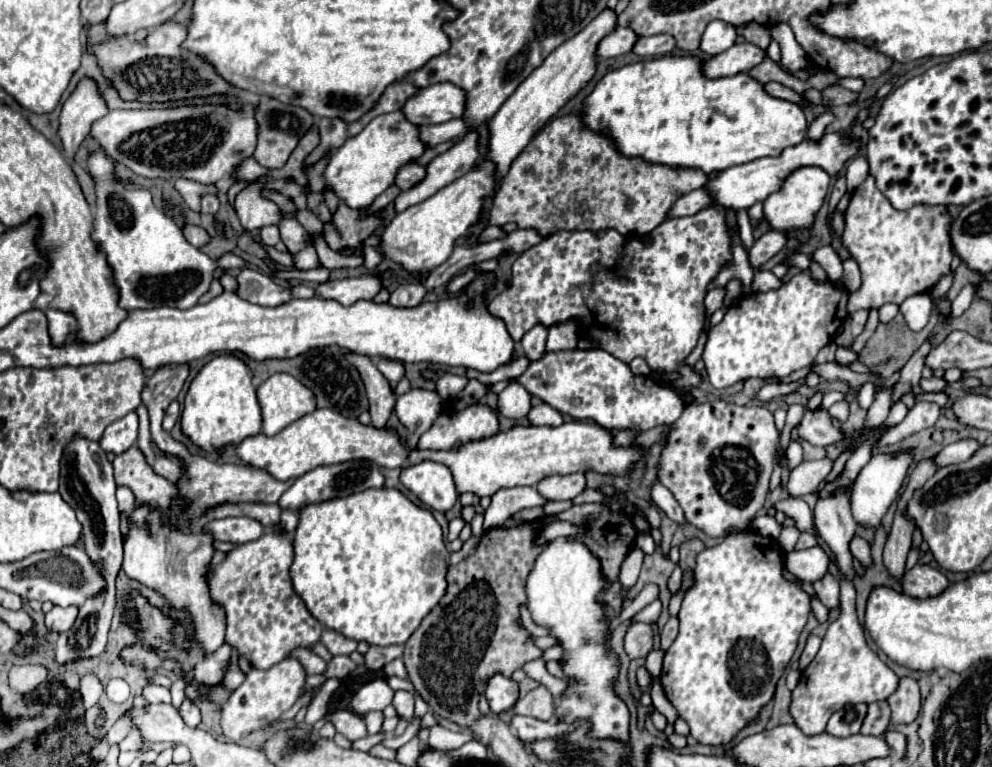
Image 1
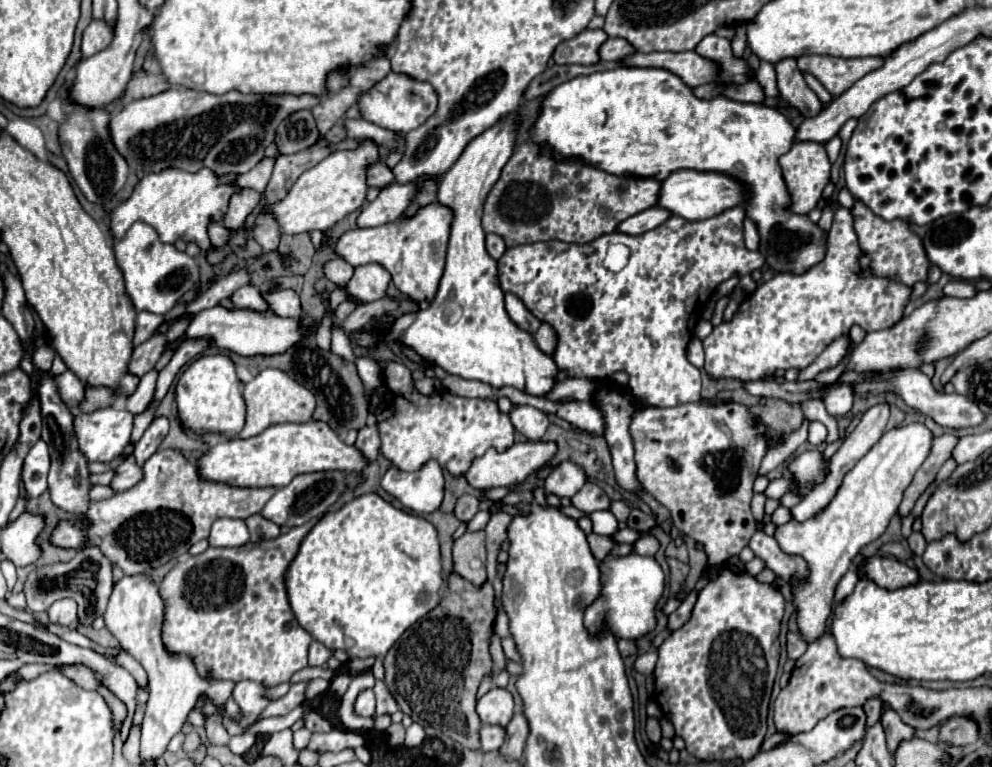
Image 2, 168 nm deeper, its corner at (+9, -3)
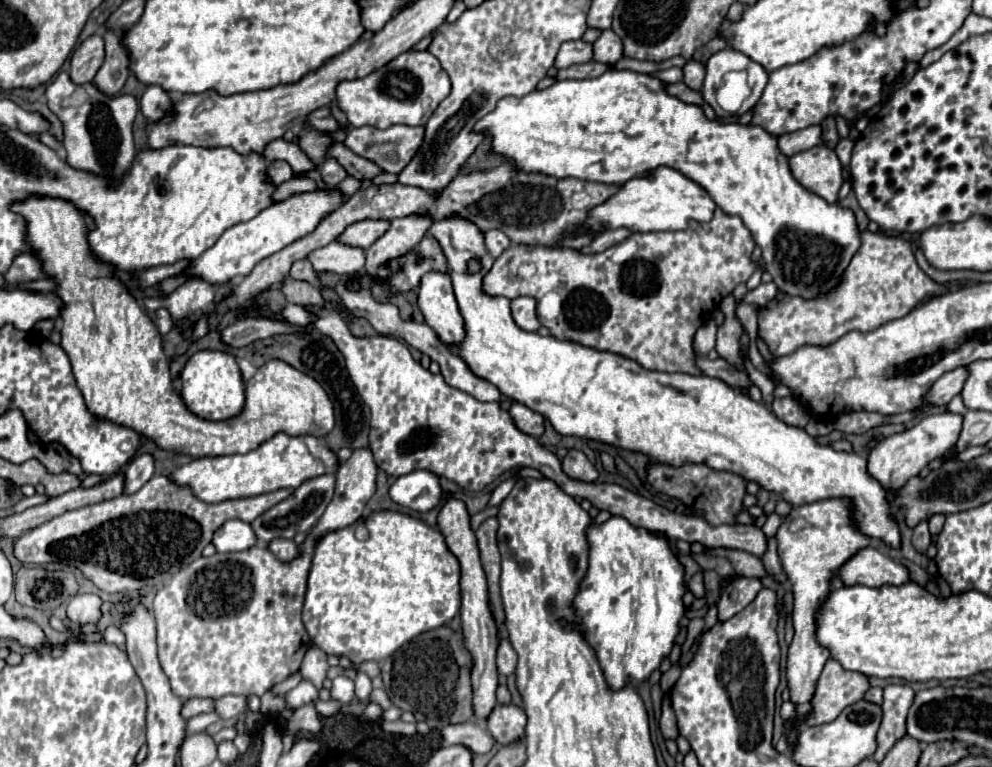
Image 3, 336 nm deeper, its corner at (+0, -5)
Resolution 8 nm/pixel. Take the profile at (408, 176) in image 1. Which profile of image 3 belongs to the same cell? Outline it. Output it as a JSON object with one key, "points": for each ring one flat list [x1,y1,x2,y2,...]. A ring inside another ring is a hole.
{"points":[[341,143,333,145,329,151,329,157,337,157,339,163,347,169,347,173,355,179,373,179,375,175,383,173,383,169,379,169,379,165,371,165,371,161,367,161,365,157,359,157,355,153,351,153,347,147,343,147]]}

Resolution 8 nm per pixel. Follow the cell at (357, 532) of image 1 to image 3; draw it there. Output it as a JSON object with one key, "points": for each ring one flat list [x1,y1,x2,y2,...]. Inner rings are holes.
{"points":[[373,511,359,523,327,533,315,547,307,579,303,625,313,645,327,655,345,655,355,665,361,665,365,661,385,661,415,635,449,623,459,605,459,563,449,553,441,531,399,511]]}

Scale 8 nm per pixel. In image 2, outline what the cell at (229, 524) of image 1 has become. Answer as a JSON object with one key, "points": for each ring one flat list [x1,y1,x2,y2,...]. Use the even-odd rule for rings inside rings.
{"points":[[218,519,210,531,212,547,240,547,248,539,248,527,242,519]]}

